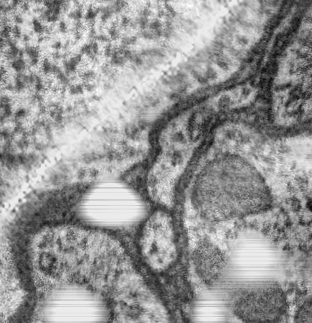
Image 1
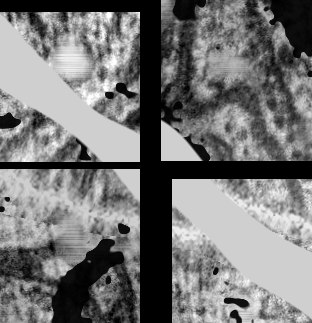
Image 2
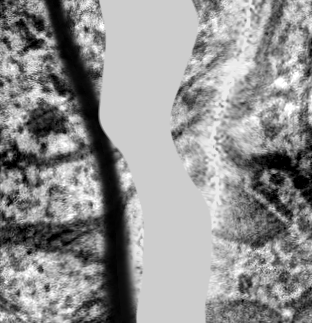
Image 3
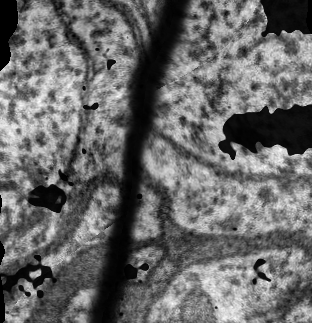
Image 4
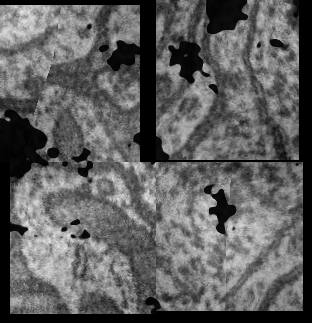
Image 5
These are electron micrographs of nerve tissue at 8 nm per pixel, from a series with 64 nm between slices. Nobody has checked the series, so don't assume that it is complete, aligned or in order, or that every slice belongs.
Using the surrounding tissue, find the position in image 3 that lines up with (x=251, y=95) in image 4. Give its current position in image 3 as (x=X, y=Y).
(x=27, y=80)

